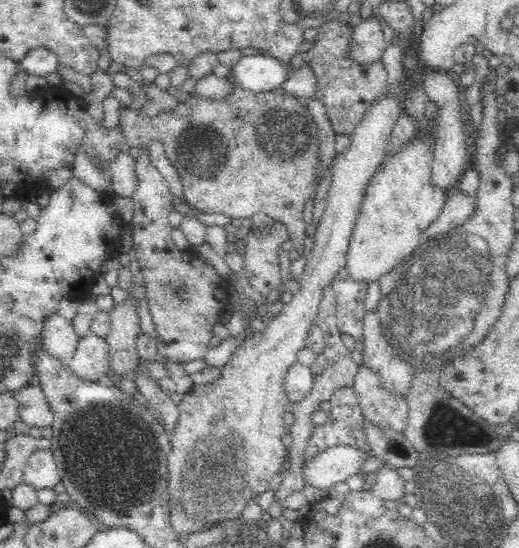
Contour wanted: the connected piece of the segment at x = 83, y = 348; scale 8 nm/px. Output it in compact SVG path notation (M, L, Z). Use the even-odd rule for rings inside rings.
M90 332L78 340L78 345L73 356L64 366L71 369L71 373L88 380L104 381L109 370L109 345L103 337Z

